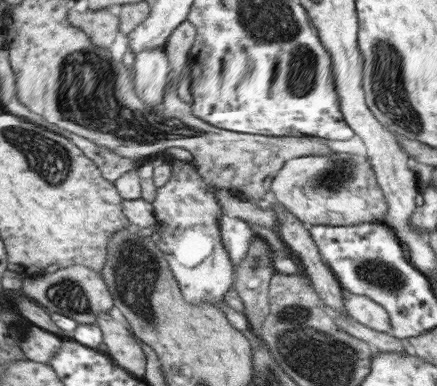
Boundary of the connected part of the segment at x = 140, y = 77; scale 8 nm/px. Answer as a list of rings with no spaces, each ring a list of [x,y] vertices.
[[[163,48],[139,51],[134,54],[135,95],[149,107],[161,103],[165,91],[169,63]]]

